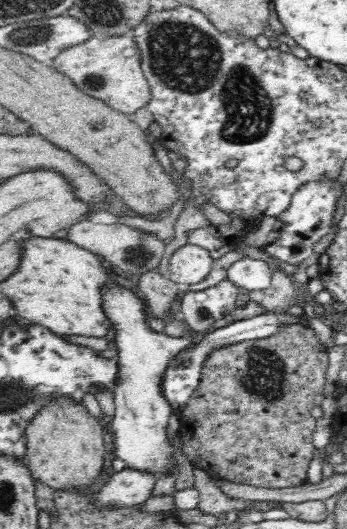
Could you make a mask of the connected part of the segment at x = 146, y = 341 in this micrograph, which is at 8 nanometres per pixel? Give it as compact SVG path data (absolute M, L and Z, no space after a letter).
M110 275L100 286L102 311L112 323L110 330L117 351L114 361L118 365L117 382L113 388L116 412L107 423L113 431L116 455L128 464L127 468L154 472L158 477L158 473L168 472L172 465L177 466L174 448L166 435L173 409L164 397L163 376L172 360L190 344L191 332L176 339L155 331L149 325L145 302L131 288L111 279Z

